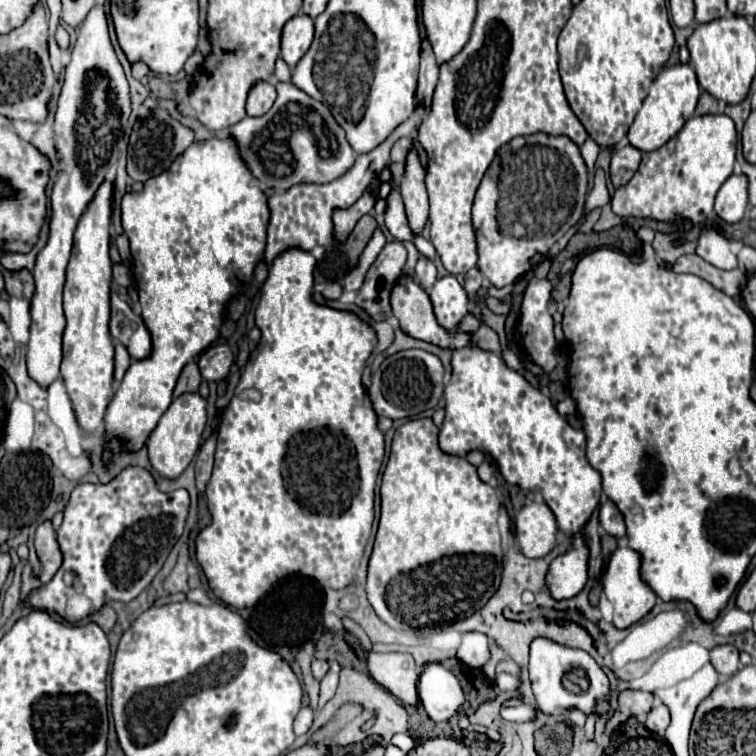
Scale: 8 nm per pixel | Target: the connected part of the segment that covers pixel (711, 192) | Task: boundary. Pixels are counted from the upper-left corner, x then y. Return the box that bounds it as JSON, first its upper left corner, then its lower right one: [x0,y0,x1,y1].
[611,117,737,223]

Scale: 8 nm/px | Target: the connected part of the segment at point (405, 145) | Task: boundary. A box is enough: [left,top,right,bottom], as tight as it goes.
[391,137,411,163]

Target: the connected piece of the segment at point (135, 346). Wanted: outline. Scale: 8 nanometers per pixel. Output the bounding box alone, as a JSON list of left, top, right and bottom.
[111,293,151,361]

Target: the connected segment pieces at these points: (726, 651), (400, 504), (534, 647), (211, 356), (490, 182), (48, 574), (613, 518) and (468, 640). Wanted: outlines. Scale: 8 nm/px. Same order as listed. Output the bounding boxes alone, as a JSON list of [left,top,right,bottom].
[[711,645,739,675],[367,419,503,635],[527,639,611,719],[199,345,233,381],[473,133,587,289],[35,525,63,584],[599,501,627,537],[457,633,489,669]]

